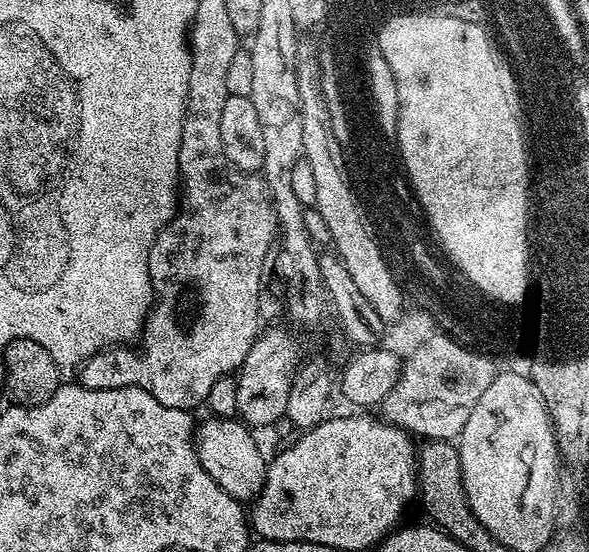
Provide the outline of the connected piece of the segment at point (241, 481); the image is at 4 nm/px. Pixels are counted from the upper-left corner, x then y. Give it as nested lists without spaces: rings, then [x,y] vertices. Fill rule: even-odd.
[[[210,417],[203,425],[201,422],[196,429],[194,449],[204,471],[230,498],[239,503],[250,503],[266,482],[268,457],[258,450],[257,439],[250,434],[253,432],[241,420],[231,417]]]

